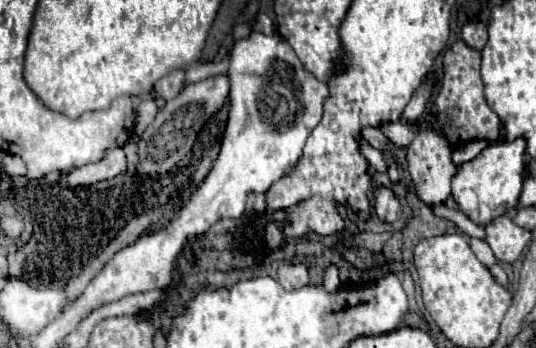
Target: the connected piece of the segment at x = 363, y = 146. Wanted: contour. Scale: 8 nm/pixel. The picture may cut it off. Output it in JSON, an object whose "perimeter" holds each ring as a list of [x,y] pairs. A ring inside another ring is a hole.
{"perimeter":[[[359,137],[357,139],[357,145],[359,145],[359,149],[361,149],[361,153],[365,155],[365,159],[377,169],[377,171],[385,171],[385,161],[383,161],[383,155],[381,155],[381,151],[379,149],[375,149],[375,147],[371,147],[363,137]]]}

